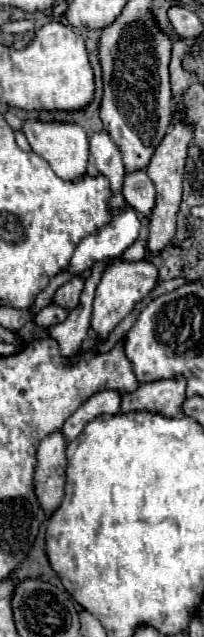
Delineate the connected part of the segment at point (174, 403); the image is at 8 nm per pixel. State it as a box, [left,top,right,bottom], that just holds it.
[120,378,186,418]

